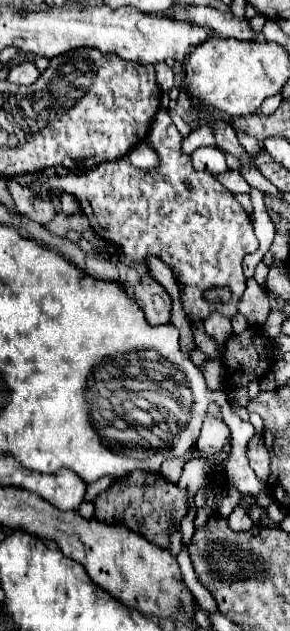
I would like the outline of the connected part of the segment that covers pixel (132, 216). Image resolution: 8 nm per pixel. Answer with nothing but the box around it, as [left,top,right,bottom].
[41,109,259,321]

